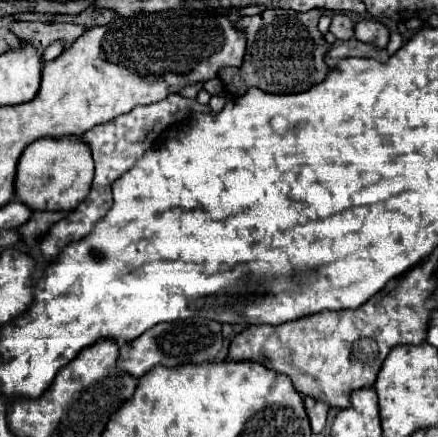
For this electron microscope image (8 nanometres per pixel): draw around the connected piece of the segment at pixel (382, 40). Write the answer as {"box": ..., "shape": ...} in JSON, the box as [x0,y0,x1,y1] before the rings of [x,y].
{"box":[354,19,390,49],"shape":[[[362,19],[354,27],[354,37],[364,43],[374,43],[378,49],[384,49],[388,45],[390,31],[376,19]]]}

